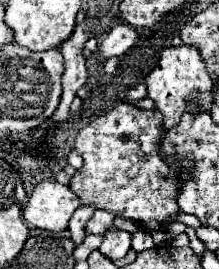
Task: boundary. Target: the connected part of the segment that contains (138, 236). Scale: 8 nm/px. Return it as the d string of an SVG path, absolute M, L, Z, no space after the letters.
M139 228L139 230L133 234L133 250L135 250L135 252L143 252L143 250L149 250L149 248L153 248L153 246L155 246L155 242L153 242L153 238L151 238L151 234L149 234L147 230Z

